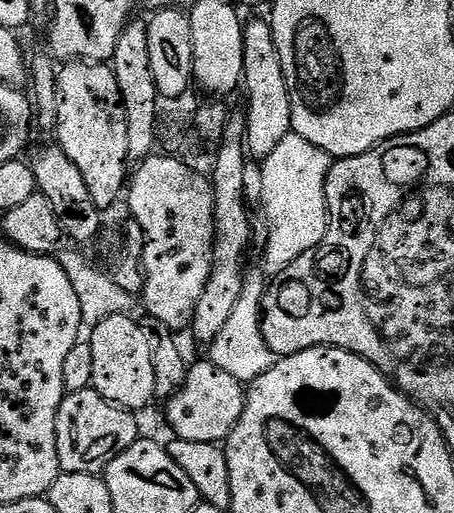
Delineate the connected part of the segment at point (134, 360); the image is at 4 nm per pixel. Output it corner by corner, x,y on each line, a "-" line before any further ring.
130,314
106,317
100,324
92,326
89,333
93,353
93,377
91,387
105,401
117,407
125,407
132,413
139,413
156,398
153,381
152,336
143,332
139,323
134,323

